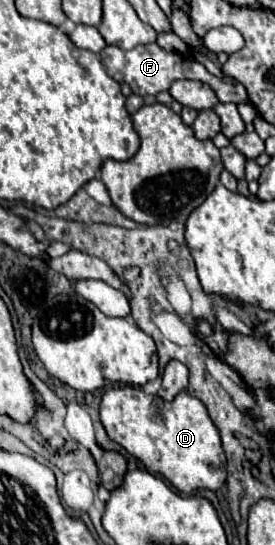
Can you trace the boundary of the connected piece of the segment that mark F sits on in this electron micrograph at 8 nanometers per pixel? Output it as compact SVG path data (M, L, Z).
M149 43L149 45L139 45L131 51L125 51L121 47L115 47L115 45L107 45L101 53L99 53L101 61L105 63L105 69L107 73L119 81L119 83L127 83L133 93L145 97L145 95L157 95L161 91L167 91L175 81L179 79L197 79L197 81L205 81L209 83L219 101L221 103L239 103L239 101L247 101L247 93L243 89L243 85L229 85L229 83L223 83L219 77L211 75L201 63L197 63L195 59L191 57L185 57L181 53L169 53L169 51L163 51L157 43Z

